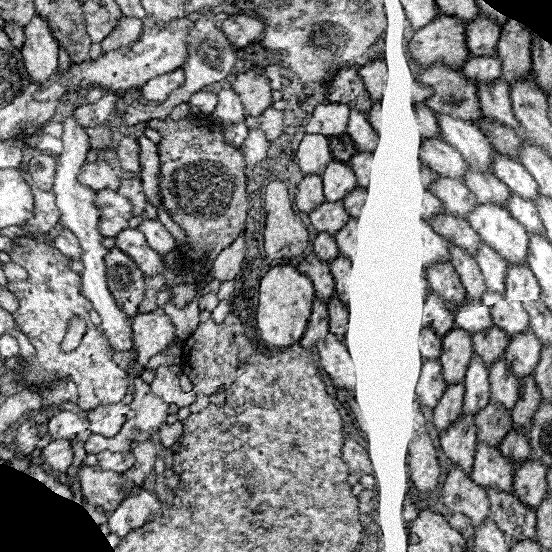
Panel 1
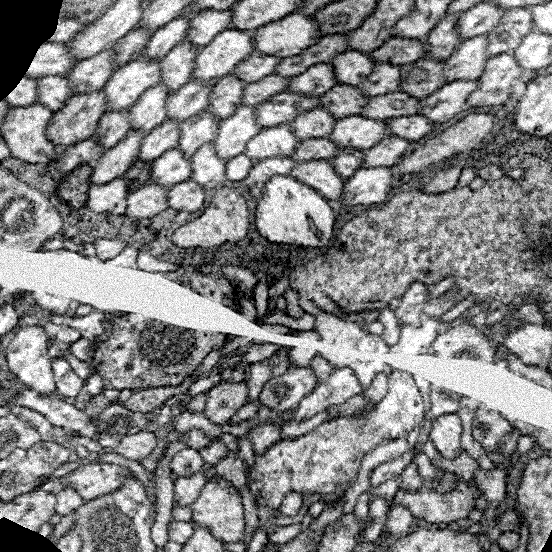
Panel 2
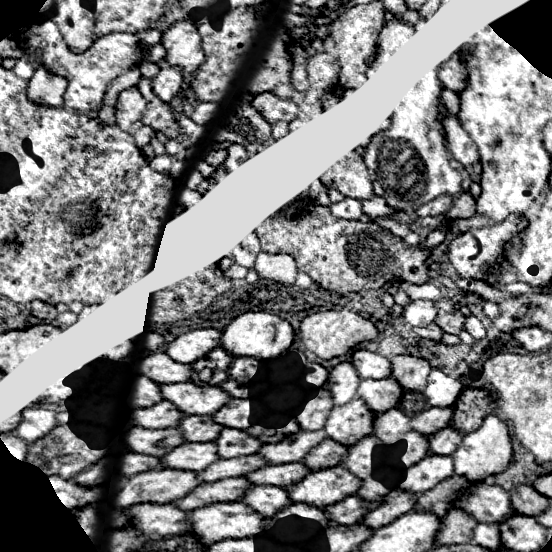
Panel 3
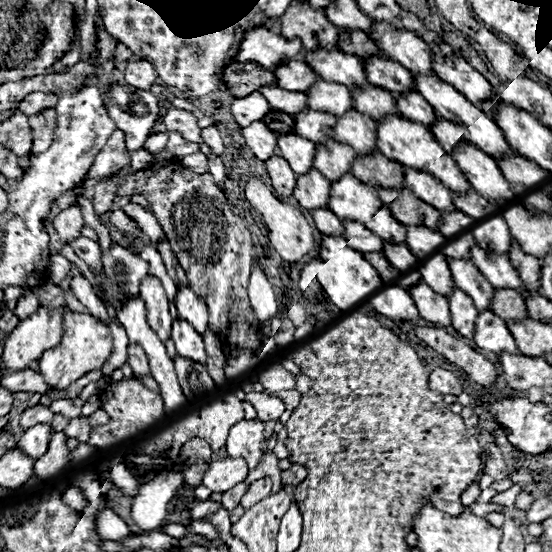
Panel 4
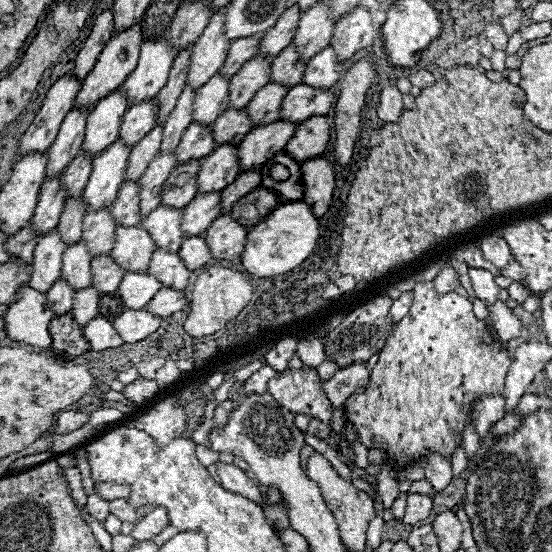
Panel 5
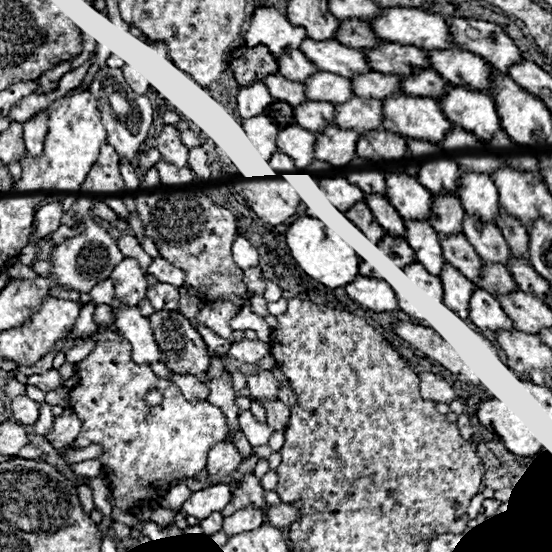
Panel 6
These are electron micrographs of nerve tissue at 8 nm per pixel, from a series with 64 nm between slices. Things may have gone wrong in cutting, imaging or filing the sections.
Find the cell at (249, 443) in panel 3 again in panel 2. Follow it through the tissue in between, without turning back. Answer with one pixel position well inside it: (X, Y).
(316, 81)

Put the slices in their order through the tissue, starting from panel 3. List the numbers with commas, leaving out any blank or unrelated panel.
3, 5, 6, 4, 1, 2

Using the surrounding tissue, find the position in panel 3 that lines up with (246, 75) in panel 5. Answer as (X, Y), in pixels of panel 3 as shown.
(135, 445)

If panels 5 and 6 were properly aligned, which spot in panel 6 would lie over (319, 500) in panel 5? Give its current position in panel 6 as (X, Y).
(33, 312)

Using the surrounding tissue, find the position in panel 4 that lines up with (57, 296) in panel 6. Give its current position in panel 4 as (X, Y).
(93, 317)

